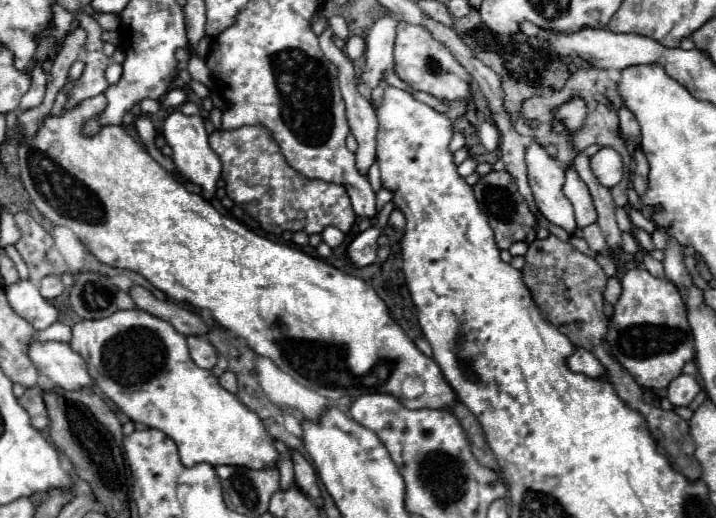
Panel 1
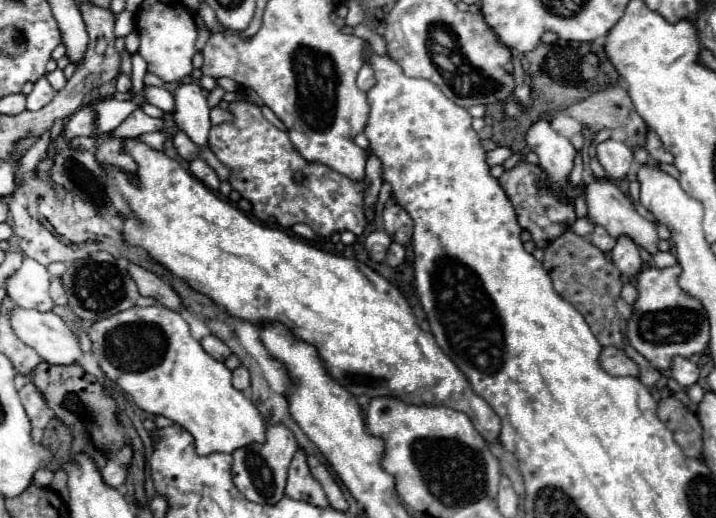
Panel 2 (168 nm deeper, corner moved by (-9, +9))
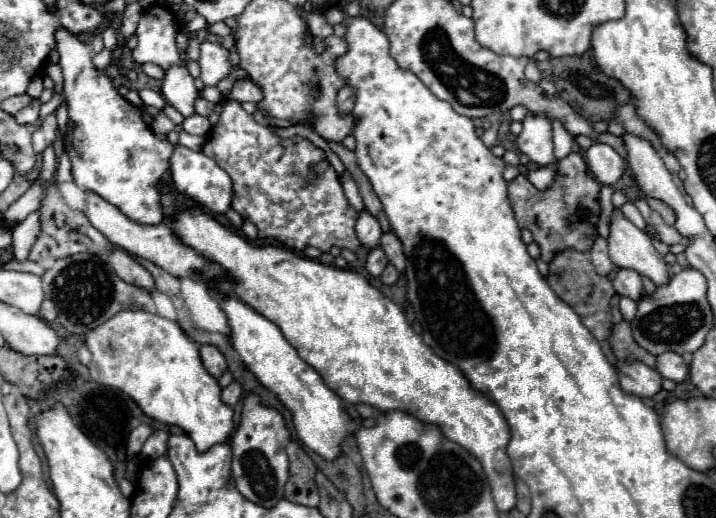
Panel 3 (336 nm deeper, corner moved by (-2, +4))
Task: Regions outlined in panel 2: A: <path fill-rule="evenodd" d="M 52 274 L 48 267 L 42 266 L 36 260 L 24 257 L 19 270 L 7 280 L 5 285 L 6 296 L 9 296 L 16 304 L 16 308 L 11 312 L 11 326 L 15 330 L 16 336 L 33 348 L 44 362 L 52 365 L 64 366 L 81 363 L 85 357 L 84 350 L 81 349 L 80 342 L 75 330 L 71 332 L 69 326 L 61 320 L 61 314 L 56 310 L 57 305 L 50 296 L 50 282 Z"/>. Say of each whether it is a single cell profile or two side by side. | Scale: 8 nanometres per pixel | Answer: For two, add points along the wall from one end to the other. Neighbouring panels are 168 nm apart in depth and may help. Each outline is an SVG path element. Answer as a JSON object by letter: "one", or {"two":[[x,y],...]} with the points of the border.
{"A":{"two":[[16,307],[37,309],[41,312],[54,311]]}}

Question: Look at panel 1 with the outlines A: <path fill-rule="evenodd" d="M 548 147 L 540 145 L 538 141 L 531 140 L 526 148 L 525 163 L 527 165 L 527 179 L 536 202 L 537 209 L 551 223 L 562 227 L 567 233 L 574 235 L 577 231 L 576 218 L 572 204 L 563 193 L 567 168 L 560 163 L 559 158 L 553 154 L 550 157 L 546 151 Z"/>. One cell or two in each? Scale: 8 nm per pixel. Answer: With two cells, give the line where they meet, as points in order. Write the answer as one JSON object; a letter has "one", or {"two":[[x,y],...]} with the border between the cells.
{"A":"one"}

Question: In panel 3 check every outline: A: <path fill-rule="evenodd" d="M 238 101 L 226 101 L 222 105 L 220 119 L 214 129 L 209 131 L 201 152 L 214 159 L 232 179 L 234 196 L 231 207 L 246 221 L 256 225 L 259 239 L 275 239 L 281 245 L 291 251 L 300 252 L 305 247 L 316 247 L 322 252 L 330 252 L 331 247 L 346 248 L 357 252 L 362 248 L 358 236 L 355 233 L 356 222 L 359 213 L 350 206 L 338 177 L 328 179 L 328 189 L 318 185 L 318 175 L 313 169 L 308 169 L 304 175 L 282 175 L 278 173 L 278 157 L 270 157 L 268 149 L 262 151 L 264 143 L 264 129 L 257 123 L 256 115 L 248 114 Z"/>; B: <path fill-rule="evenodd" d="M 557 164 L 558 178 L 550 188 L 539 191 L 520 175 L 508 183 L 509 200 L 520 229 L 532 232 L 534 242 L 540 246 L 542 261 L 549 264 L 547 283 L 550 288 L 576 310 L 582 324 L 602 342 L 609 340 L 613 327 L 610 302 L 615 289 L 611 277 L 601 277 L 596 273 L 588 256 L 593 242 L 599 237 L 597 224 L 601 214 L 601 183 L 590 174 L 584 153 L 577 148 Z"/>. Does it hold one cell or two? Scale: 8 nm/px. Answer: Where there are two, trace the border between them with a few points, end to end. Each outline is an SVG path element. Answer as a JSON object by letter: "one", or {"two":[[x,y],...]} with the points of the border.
{"A":"one","B":{"two":[[587,252],[570,248],[564,249],[549,263]]}}

